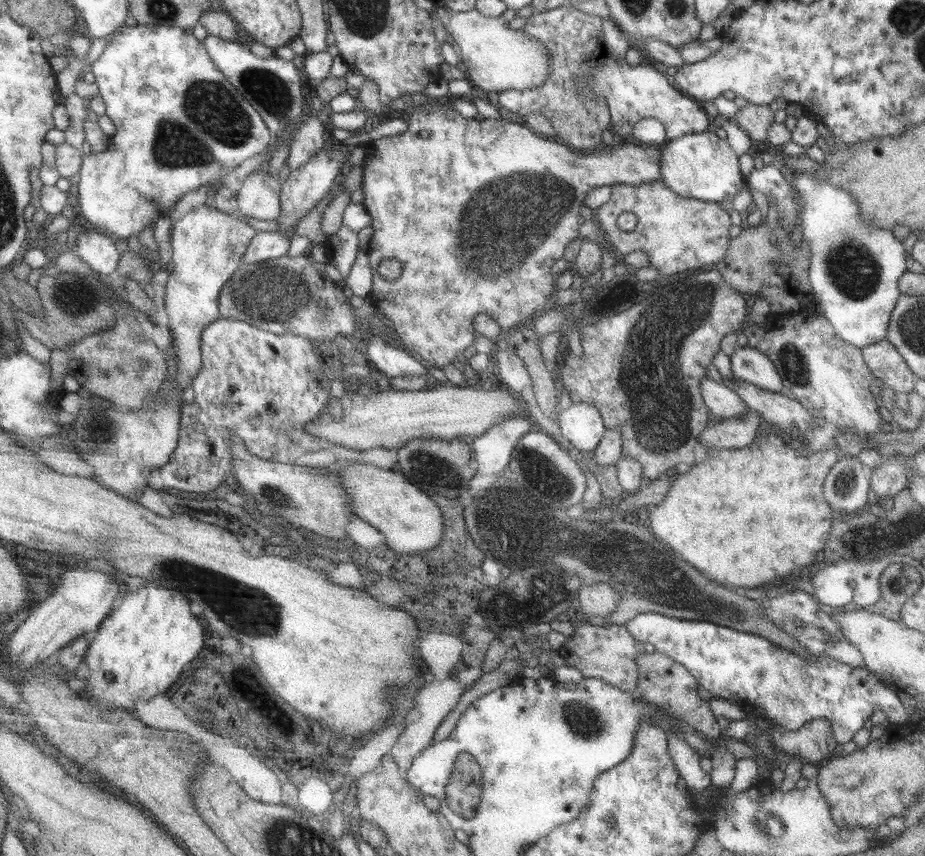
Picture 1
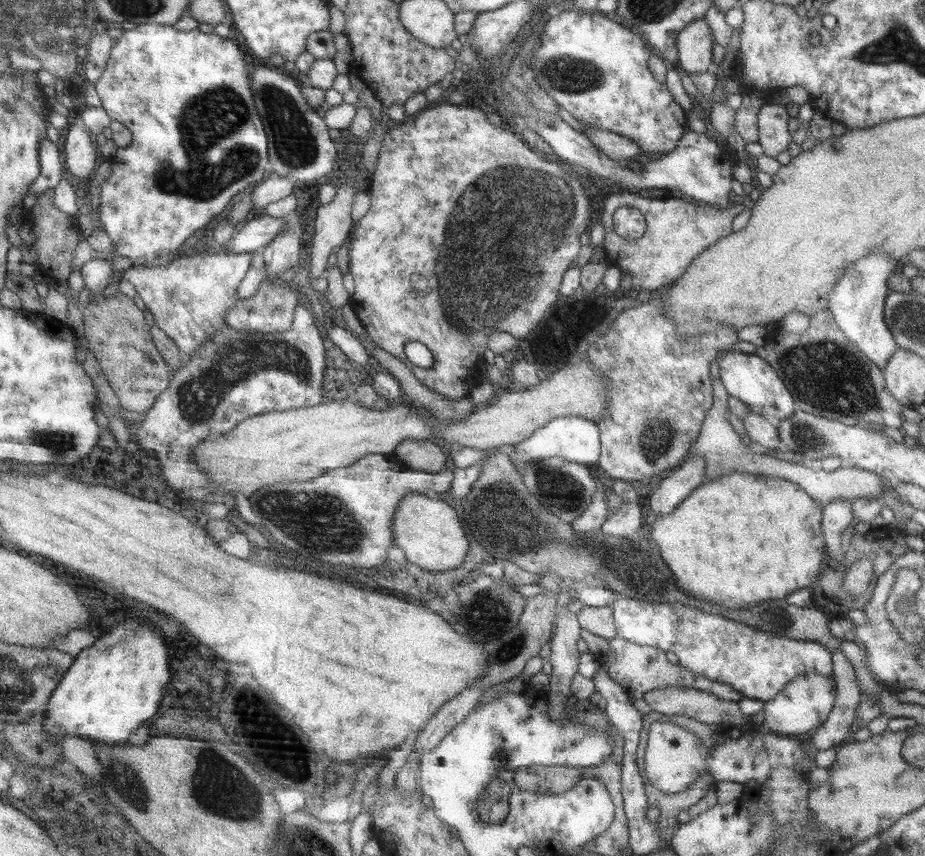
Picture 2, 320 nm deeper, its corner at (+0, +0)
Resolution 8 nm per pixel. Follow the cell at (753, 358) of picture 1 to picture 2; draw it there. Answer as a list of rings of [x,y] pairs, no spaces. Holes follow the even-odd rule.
[[[729,350],[717,358],[719,364],[719,379],[726,390],[726,393],[739,400],[753,412],[765,418],[774,427],[777,427],[782,420],[789,418],[795,411],[794,400],[783,379],[775,373],[771,366],[767,365],[762,358],[755,353],[742,353],[739,350]]]

